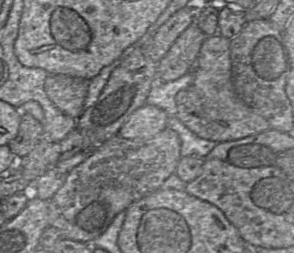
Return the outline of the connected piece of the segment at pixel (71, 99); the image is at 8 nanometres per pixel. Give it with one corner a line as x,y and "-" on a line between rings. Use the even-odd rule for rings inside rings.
49,75
44,89
48,98
61,112
78,119
84,111
89,82
67,75

